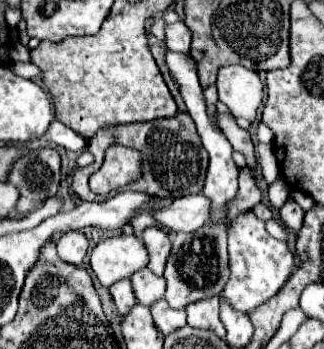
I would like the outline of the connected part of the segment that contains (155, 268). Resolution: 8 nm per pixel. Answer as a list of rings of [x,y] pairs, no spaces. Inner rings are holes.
[[[151,226],[151,228],[143,230],[143,242],[145,242],[147,252],[149,252],[149,264],[147,264],[147,268],[153,274],[163,276],[165,262],[167,262],[167,256],[171,252],[171,240],[169,240],[169,236],[161,228]]]

